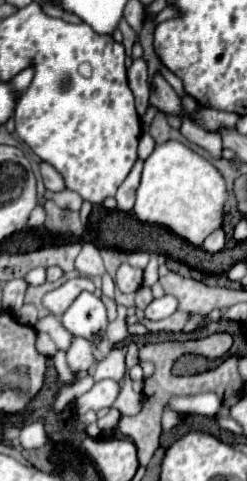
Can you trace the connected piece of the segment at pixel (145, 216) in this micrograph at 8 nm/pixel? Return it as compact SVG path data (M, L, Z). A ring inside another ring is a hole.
M178 141L156 145L154 153L144 161L142 183L136 191L134 213L144 223L156 223L172 229L178 237L192 245L202 245L204 239L220 229L224 221L224 205L228 189L222 173L204 157Z

